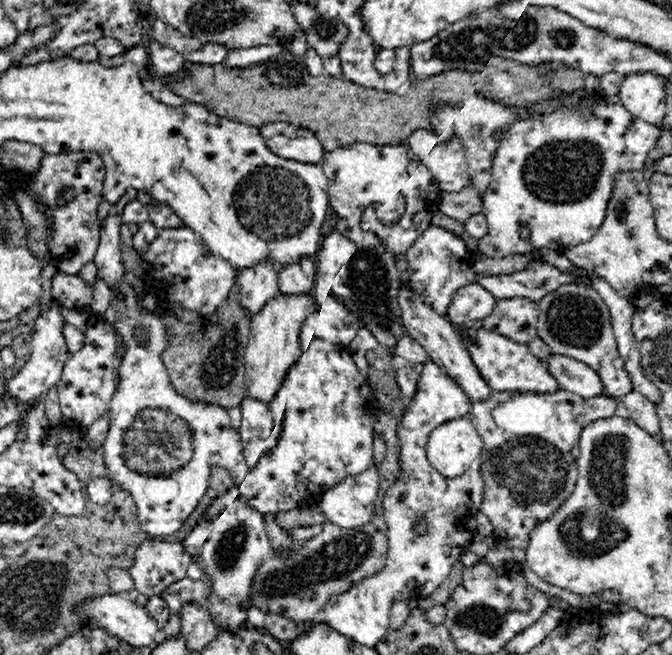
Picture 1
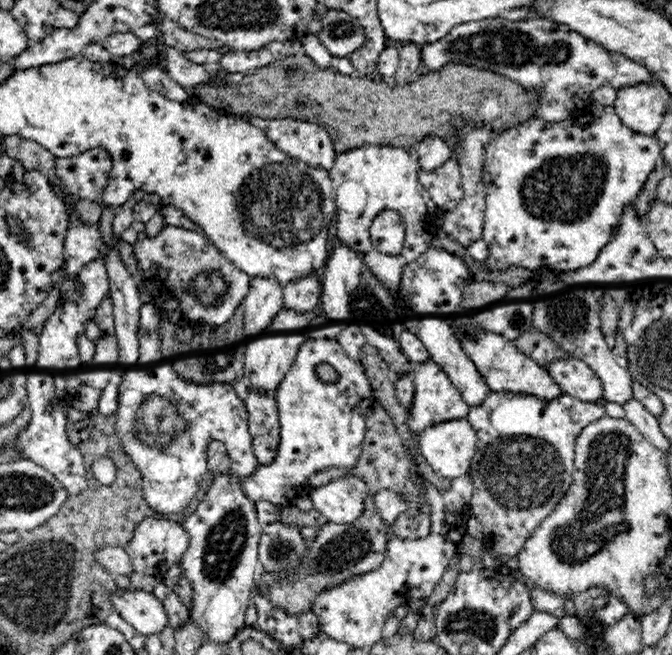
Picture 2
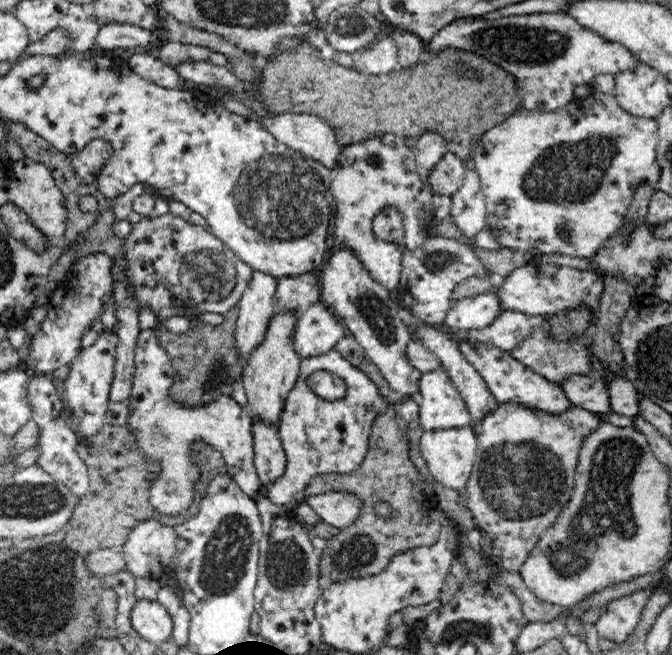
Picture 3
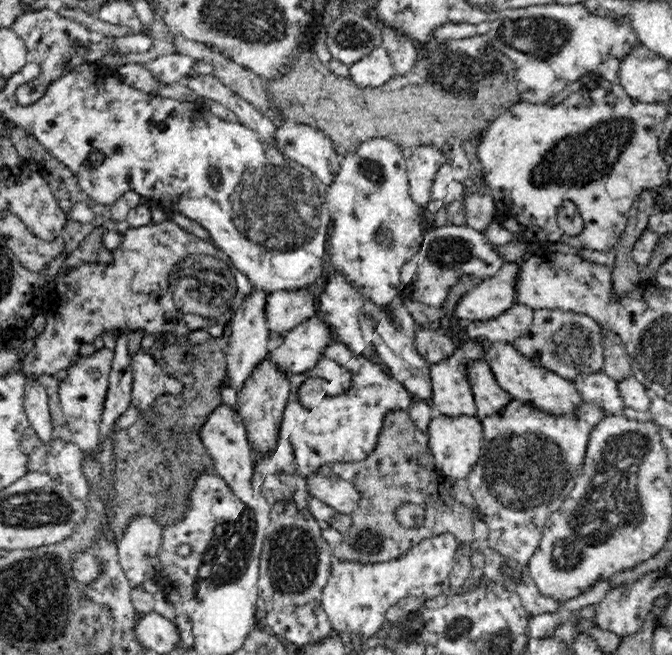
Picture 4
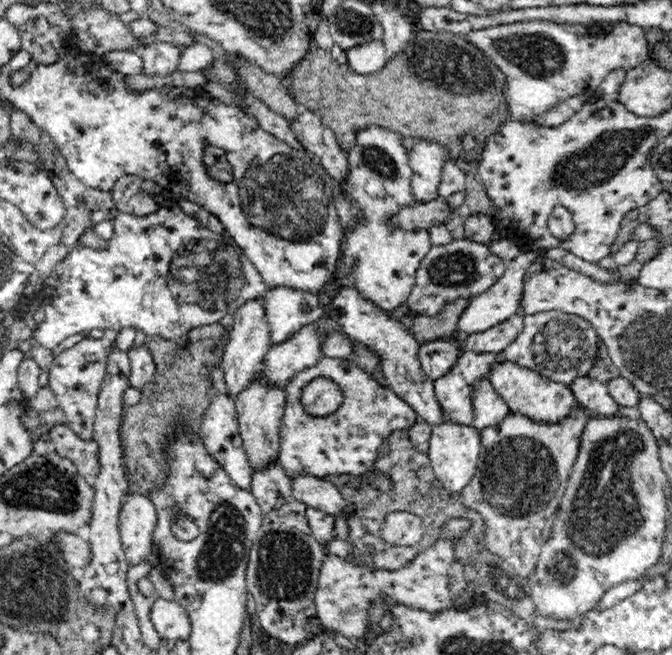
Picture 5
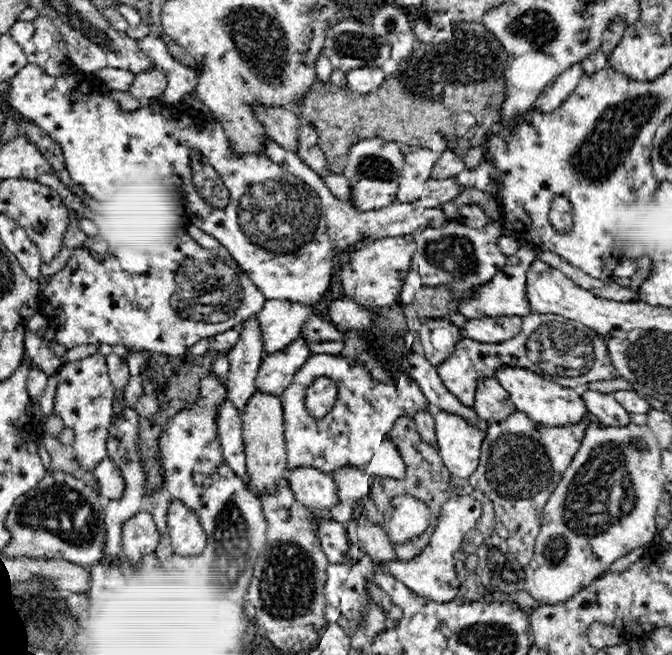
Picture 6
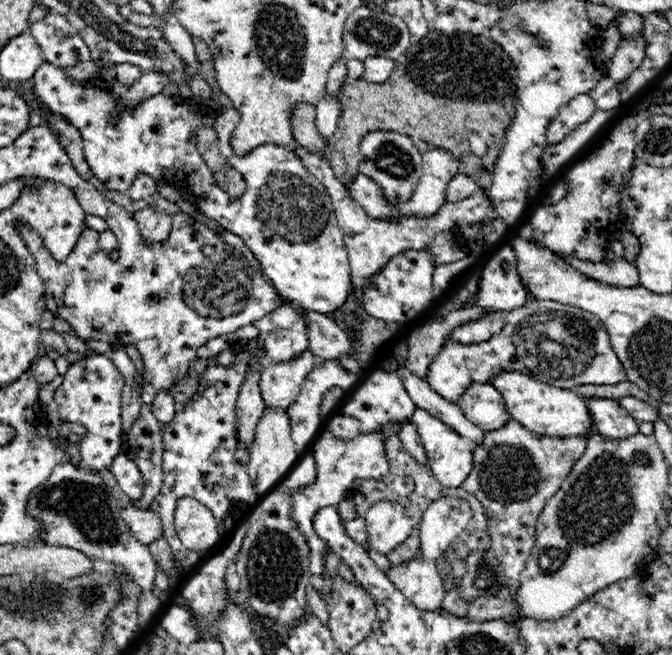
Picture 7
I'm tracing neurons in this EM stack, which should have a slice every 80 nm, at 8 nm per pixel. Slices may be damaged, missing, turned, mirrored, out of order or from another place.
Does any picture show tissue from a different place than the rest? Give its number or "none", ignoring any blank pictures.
none

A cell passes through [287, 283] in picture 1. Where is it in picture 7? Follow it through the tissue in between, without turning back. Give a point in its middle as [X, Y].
[284, 332]

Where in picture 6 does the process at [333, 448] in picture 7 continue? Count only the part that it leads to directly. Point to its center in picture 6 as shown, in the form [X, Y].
[382, 459]

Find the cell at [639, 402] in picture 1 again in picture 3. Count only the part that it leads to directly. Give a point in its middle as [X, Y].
[668, 453]

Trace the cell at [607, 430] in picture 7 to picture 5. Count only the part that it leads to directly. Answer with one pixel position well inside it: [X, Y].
[594, 396]

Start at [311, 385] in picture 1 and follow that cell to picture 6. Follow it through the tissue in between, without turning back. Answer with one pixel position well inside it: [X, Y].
[369, 415]

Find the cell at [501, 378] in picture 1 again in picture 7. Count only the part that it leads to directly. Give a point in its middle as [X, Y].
[543, 410]

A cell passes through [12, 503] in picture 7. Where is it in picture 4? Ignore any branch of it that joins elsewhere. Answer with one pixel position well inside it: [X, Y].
[0, 415]

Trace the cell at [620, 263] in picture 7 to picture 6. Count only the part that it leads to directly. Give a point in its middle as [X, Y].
[610, 290]

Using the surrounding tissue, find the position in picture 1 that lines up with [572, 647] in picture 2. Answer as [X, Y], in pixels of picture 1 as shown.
[578, 647]

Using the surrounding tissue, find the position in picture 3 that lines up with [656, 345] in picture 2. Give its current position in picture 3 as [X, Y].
[657, 355]

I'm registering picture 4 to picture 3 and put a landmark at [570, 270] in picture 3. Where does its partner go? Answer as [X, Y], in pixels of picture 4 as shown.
[575, 260]

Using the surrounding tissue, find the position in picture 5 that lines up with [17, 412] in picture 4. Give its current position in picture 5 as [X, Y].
[10, 392]

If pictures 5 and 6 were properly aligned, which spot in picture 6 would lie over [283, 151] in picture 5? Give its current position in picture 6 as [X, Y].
[276, 172]

